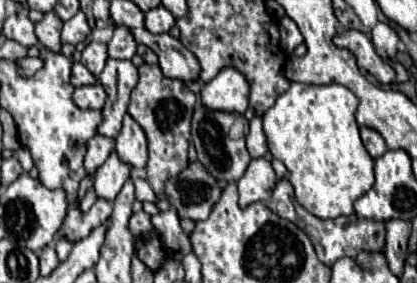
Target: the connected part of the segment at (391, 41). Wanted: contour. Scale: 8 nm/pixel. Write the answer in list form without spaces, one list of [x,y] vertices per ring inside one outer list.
[[[378,22],[372,28],[372,42],[374,42],[374,48],[376,48],[378,56],[382,56],[382,58],[394,58],[396,56],[398,34],[388,24]]]

